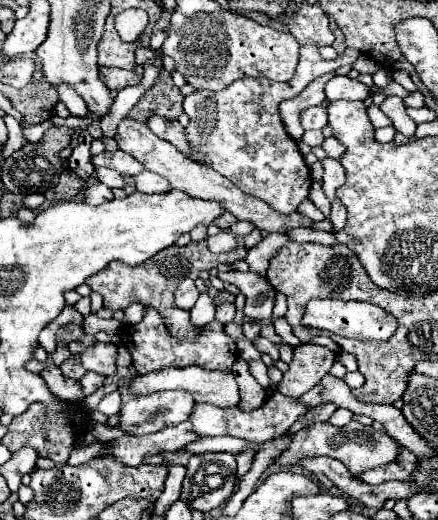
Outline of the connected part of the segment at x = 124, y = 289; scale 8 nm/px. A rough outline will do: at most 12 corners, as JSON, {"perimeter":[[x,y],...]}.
{"perimeter":[[206,242],[164,248],[134,268],[112,262],[86,284],[104,308],[156,308],[176,338],[196,339],[174,304],[186,276],[246,258]]}

